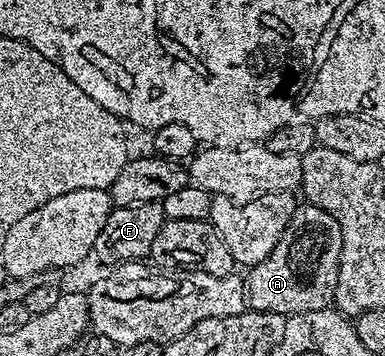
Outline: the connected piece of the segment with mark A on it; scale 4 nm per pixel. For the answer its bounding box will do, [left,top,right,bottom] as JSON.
[247,202,337,317]

